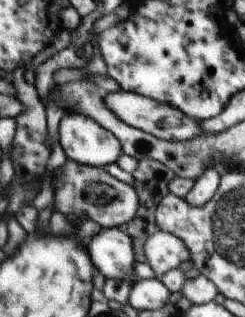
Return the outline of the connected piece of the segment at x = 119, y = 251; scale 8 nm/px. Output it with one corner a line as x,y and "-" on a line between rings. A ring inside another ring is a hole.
100,228
88,242
89,256
105,278
125,280
132,274
135,261
133,242
122,228

